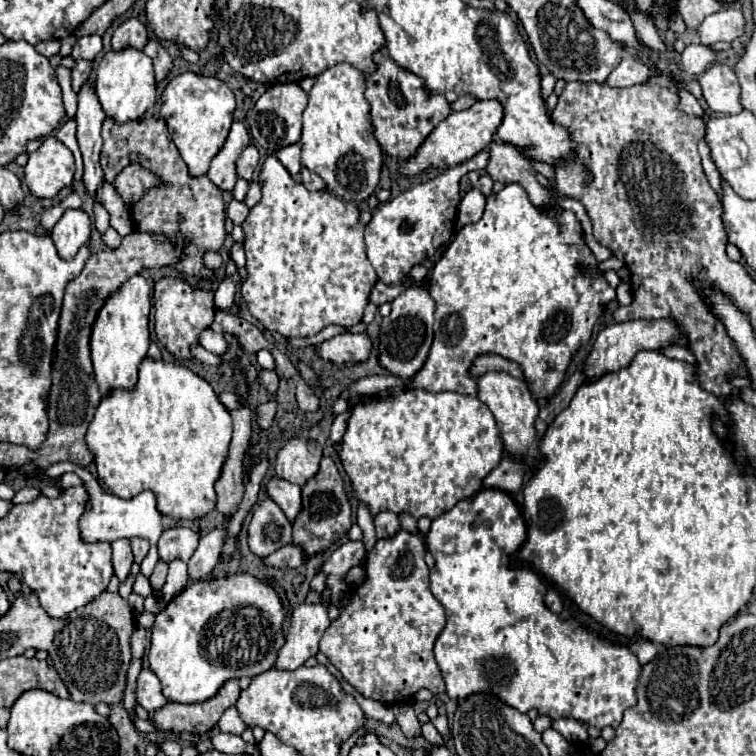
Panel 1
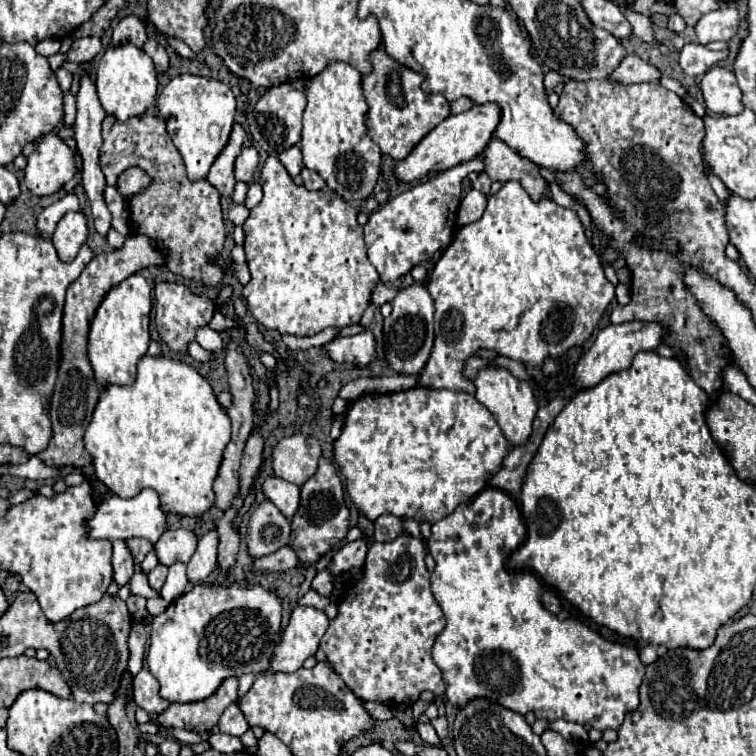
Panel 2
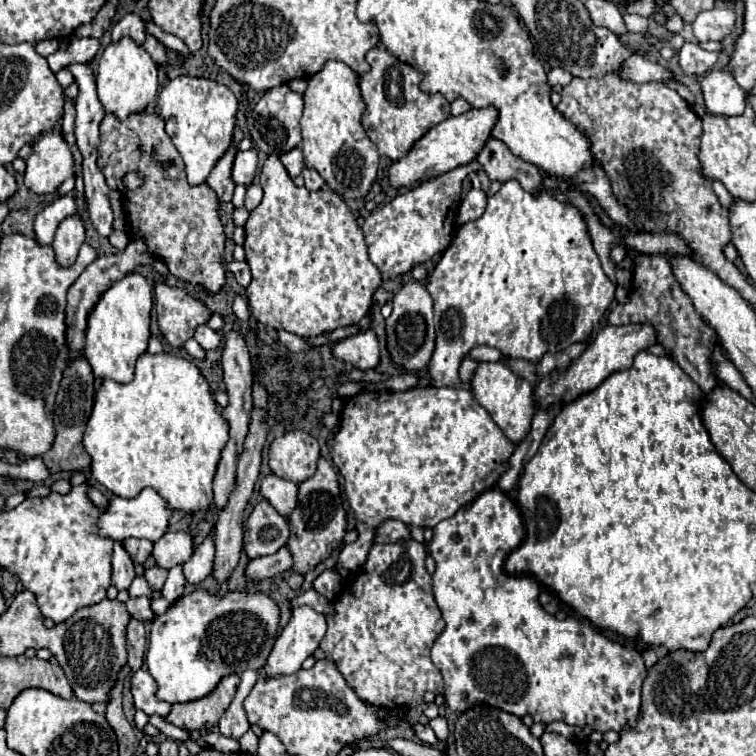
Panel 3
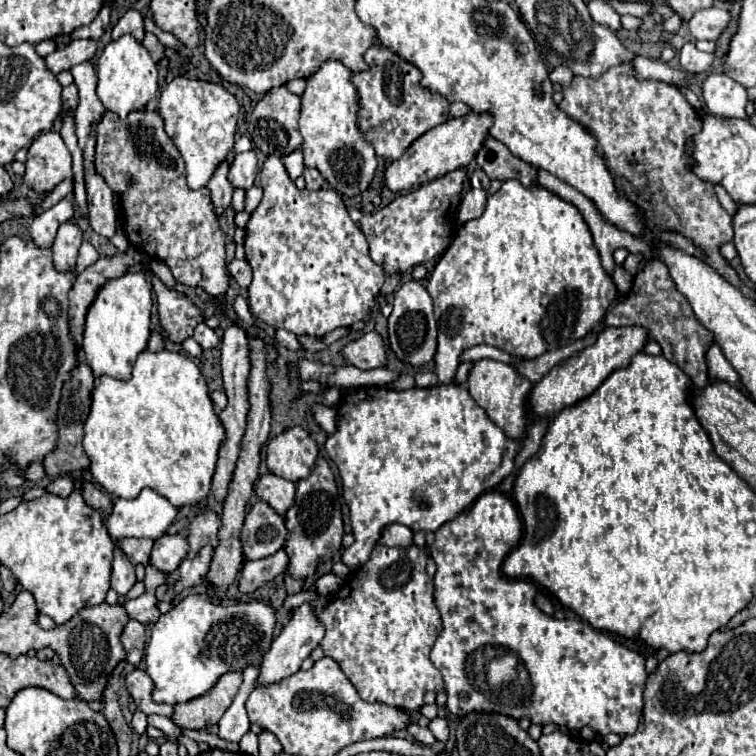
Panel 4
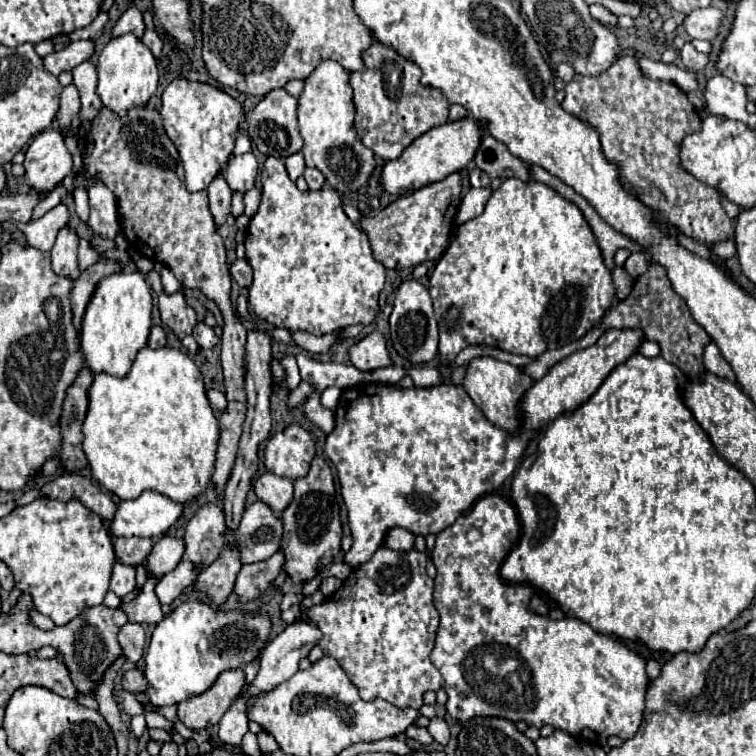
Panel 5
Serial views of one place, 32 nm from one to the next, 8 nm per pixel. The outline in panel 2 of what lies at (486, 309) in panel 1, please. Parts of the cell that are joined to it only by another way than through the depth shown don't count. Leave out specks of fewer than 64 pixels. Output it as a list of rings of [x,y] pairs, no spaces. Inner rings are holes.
[[[514,180],[506,182],[494,196],[488,196],[488,206],[486,206],[486,212],[484,212],[484,216],[480,220],[476,220],[472,224],[466,224],[456,232],[452,244],[446,248],[446,252],[442,254],[442,258],[438,260],[438,264],[432,270],[432,276],[428,280],[428,292],[434,298],[434,308],[436,308],[436,314],[434,314],[436,342],[434,342],[434,350],[430,354],[430,360],[428,360],[426,368],[418,376],[418,386],[464,390],[464,392],[470,392],[470,394],[474,394],[474,384],[470,380],[462,378],[462,366],[464,366],[464,360],[470,358],[472,352],[476,352],[478,348],[492,348],[502,356],[522,360],[528,366],[528,372],[538,382],[546,382],[546,380],[542,380],[542,374],[540,374],[542,360],[546,356],[560,356],[560,354],[568,352],[568,348],[572,348],[572,346],[582,346],[592,336],[592,332],[594,332],[596,324],[600,322],[600,318],[602,318],[604,310],[608,308],[608,304],[614,300],[614,284],[610,284],[608,278],[604,276],[600,258],[594,252],[590,240],[586,238],[586,230],[584,230],[584,224],[580,222],[578,214],[572,208],[562,208],[552,198],[542,198],[538,202],[532,200],[530,194],[520,186],[520,182],[514,182]]]

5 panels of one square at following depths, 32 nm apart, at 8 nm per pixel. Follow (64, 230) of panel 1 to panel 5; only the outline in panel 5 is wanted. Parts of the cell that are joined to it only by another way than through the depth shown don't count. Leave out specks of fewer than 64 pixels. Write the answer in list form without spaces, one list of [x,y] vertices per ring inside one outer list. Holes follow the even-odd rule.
[[[64,226],[58,232],[56,244],[52,248],[52,270],[58,276],[70,278],[70,280],[78,280],[80,278],[80,268],[78,268],[78,236],[74,230],[70,230],[68,226]]]

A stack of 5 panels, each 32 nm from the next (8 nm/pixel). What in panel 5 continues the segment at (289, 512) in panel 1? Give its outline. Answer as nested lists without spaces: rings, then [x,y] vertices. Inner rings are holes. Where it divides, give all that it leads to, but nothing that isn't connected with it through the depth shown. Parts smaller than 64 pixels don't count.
[[[264,472],[264,474],[256,476],[252,488],[254,488],[256,496],[264,504],[268,504],[276,516],[280,516],[280,512],[284,512],[284,508],[292,500],[292,480],[280,478],[272,472]]]

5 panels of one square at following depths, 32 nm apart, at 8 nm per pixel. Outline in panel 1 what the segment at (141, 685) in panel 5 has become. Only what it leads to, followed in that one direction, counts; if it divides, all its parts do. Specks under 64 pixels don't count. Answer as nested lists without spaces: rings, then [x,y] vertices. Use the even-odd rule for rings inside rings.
[[[146,664],[136,680],[136,702],[144,710],[148,710],[148,714],[154,714],[156,710],[168,704],[168,700],[164,700],[160,692],[160,680],[154,676],[154,672]]]

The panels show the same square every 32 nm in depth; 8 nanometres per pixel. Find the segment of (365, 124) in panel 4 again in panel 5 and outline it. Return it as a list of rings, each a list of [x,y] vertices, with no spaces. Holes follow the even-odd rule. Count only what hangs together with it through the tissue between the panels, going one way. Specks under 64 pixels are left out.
[[[372,42],[372,46],[364,50],[362,60],[366,70],[362,74],[350,74],[356,108],[354,130],[358,140],[370,148],[374,156],[382,160],[396,160],[410,142],[448,120],[448,100],[440,90],[422,86],[420,68],[390,46]]]

